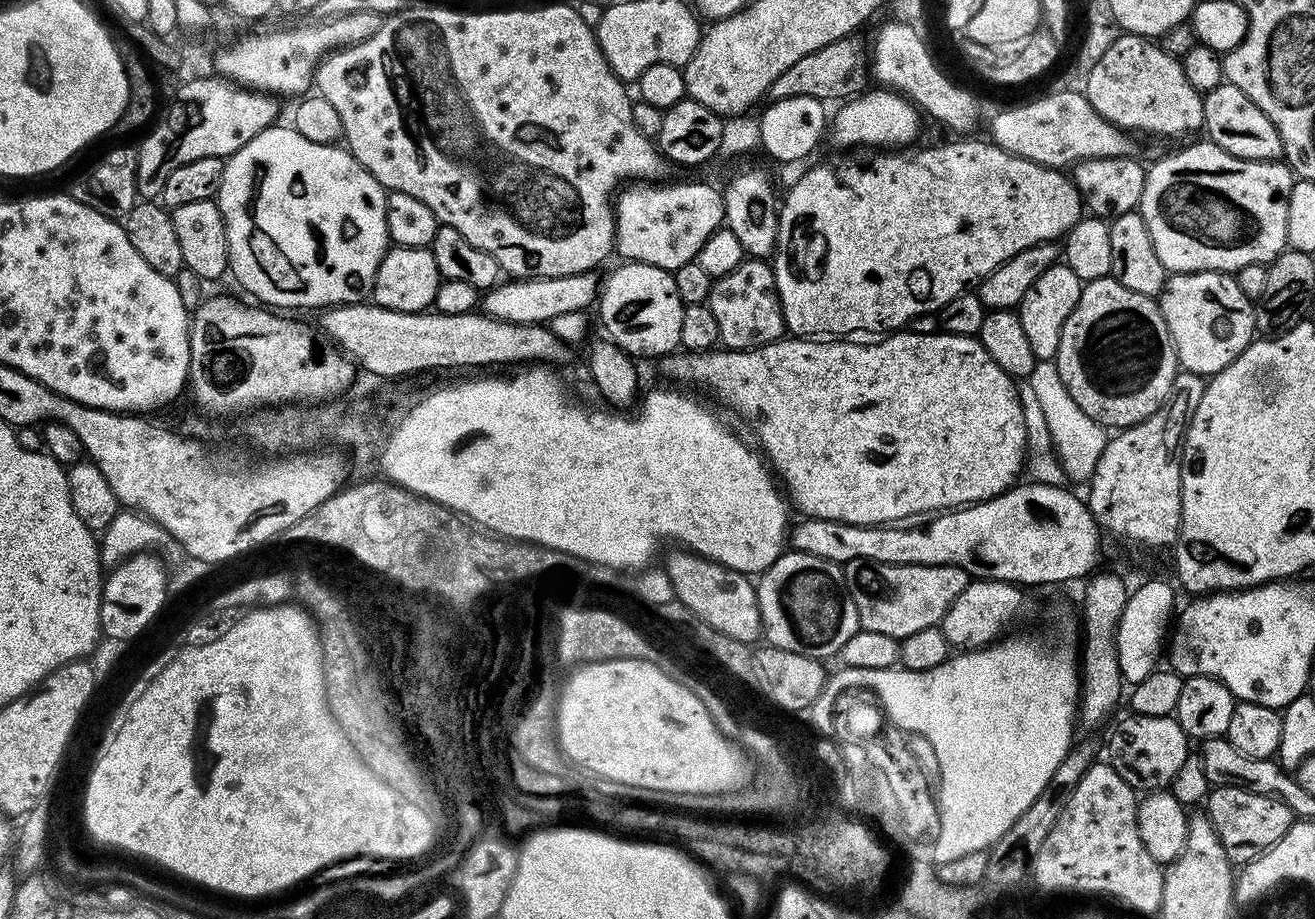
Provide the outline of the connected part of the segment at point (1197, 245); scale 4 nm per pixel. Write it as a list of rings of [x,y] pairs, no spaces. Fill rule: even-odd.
[[[1211,142],[1192,144],[1173,156],[1164,156],[1153,168],[1149,167],[1144,173],[1144,189],[1138,209],[1140,217],[1146,222],[1146,230],[1150,230],[1150,238],[1154,242],[1154,251],[1158,258],[1162,258],[1162,266],[1172,274],[1185,272],[1227,272],[1236,273],[1242,266],[1251,264],[1271,264],[1275,256],[1288,248],[1288,235],[1286,234],[1286,213],[1290,210],[1290,190],[1294,183],[1294,173],[1287,163],[1271,160],[1270,162],[1250,162],[1242,158],[1234,158],[1234,154],[1226,154],[1219,146]]]

